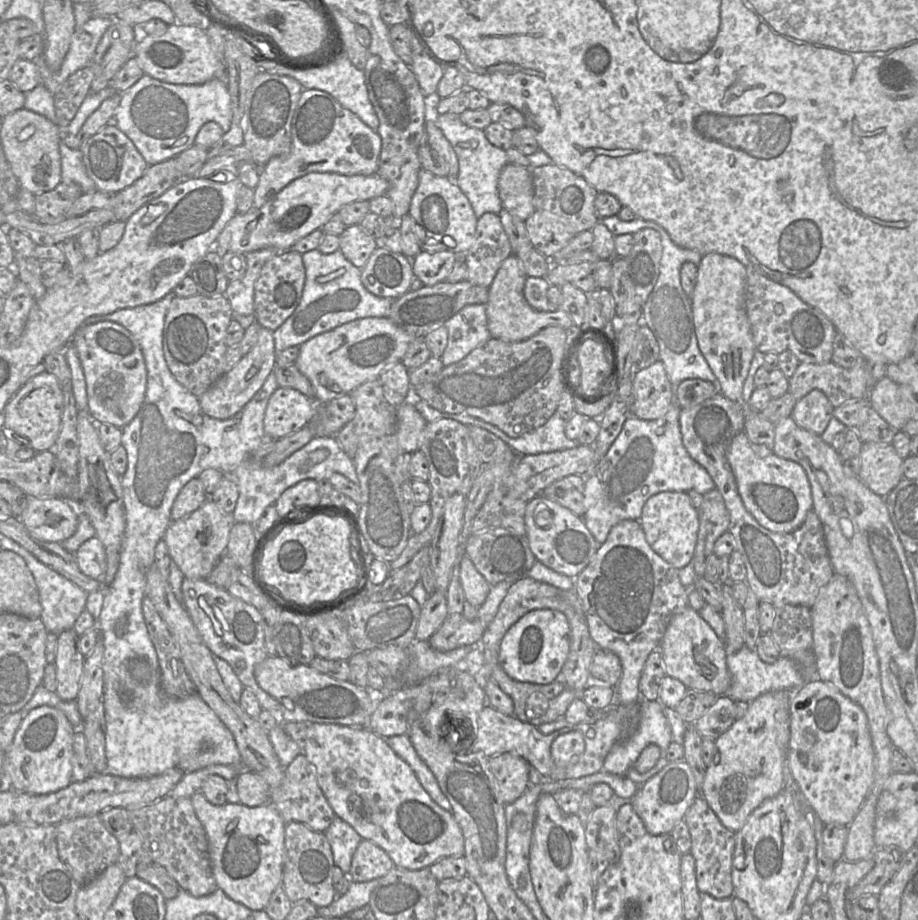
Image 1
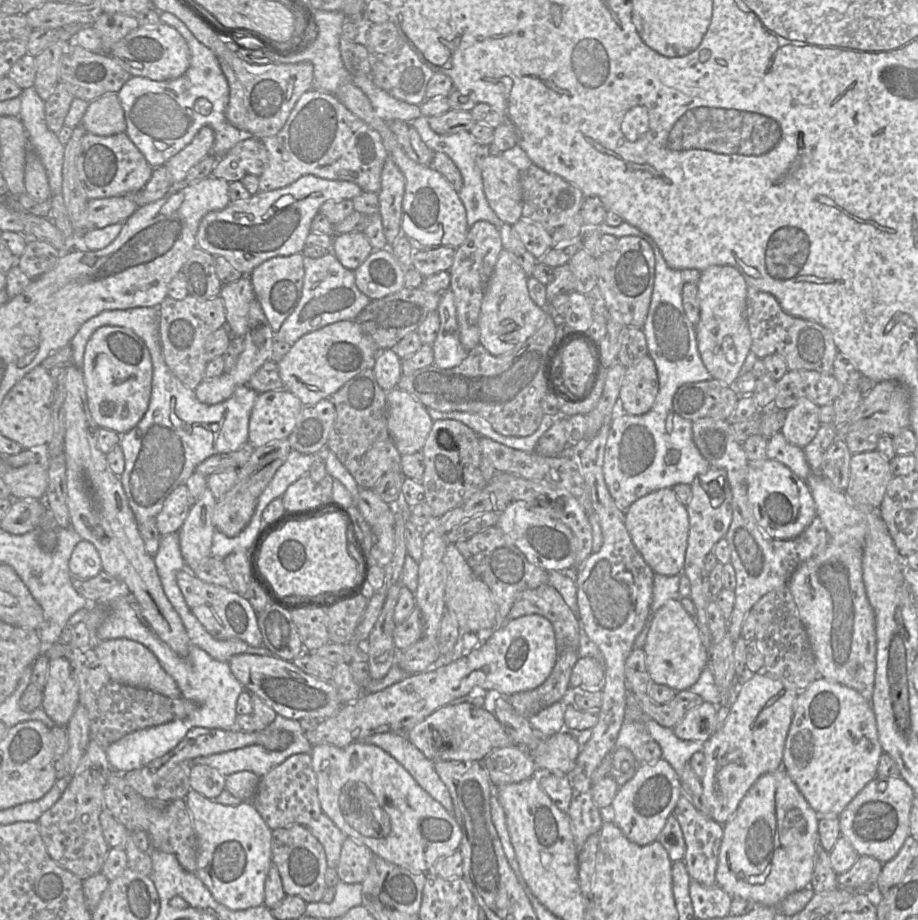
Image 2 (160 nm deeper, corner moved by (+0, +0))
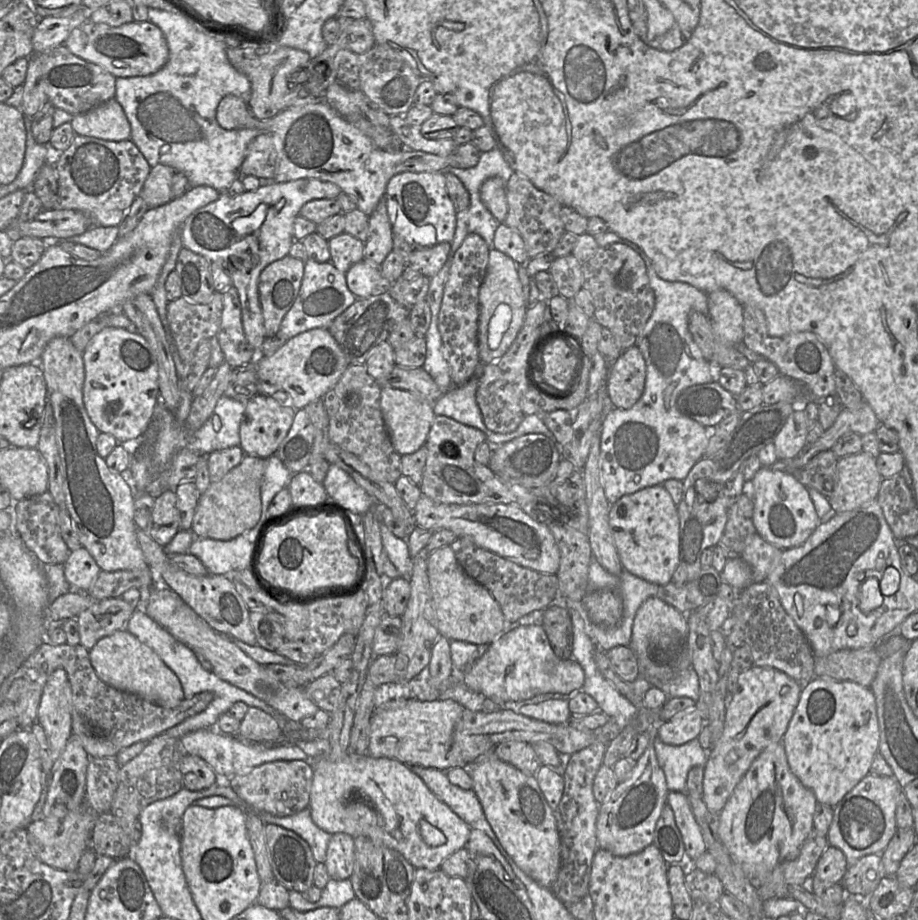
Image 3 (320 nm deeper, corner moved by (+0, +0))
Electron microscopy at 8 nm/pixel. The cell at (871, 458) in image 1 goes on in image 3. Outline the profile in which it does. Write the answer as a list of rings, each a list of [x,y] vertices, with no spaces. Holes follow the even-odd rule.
[[[861,451],[838,459],[837,481],[828,501],[836,513],[847,512],[877,499],[883,477],[880,475],[876,458]]]

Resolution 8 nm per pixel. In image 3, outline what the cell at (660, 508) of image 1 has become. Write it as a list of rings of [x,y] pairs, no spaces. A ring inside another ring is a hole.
[[[663,485],[645,487],[610,505],[609,525],[623,569],[657,585],[669,583],[680,565],[677,505]]]

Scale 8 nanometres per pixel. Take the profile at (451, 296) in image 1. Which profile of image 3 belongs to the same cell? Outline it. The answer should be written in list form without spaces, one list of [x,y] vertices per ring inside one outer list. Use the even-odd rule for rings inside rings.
[[[388,291],[367,298],[357,298],[328,327],[330,334],[344,352],[349,365],[365,364],[372,350],[387,338],[395,325],[409,318],[410,308],[395,301]]]

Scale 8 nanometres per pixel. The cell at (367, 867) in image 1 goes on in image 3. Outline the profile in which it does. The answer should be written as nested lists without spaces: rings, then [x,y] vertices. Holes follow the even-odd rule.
[[[346,833],[332,834],[324,865],[330,879],[349,879],[354,867],[354,838]]]

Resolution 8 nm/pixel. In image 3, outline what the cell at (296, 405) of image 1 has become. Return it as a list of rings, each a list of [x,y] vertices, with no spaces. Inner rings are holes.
[[[256,394],[245,403],[239,427],[244,455],[267,459],[287,435],[296,409],[283,406],[272,396]]]

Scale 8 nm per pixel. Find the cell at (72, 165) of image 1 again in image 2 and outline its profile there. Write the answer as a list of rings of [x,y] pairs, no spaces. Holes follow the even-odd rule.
[[[33,86],[21,93],[19,118],[27,131],[29,147],[37,153],[44,165],[52,195],[62,194],[65,145],[59,141],[58,135],[48,128],[45,101]]]

